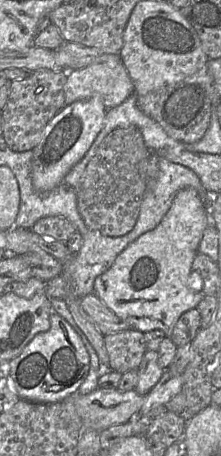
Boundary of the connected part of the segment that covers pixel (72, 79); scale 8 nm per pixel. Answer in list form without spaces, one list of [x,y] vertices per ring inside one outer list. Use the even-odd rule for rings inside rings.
[[[122,62],[92,64],[67,73],[64,87],[66,105],[98,97],[106,109],[111,109],[135,94],[133,81]]]

